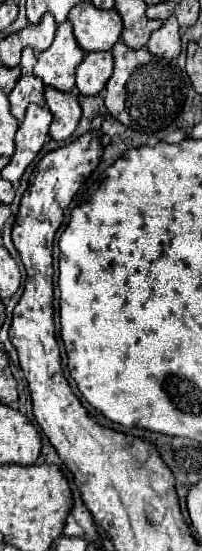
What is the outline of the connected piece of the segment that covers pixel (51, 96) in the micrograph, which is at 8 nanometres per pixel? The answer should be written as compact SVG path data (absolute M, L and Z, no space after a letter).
M46 87L44 95L46 95L46 105L54 115L54 121L50 125L50 137L54 141L66 141L78 127L82 115L78 99L72 93L62 93L56 91L54 87Z

